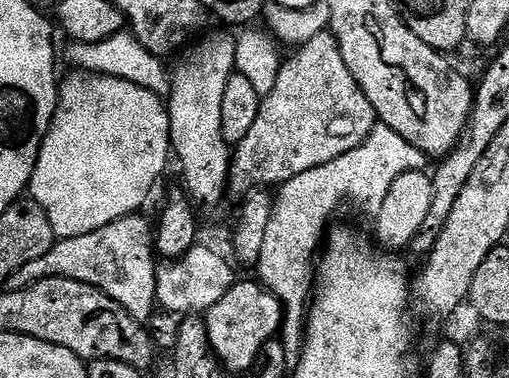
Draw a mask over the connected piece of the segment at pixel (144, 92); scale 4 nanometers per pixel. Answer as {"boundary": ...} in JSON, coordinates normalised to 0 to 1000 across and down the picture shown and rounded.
{"boundary":[[[163,183],[139,193],[118,209],[108,307],[81,384],[55,500],[63,532],[92,561],[114,635],[171,624],[171,614],[210,603],[210,593],[271,563],[301,489],[314,476],[324,437],[336,429],[332,283],[314,246],[218,198]]]}

